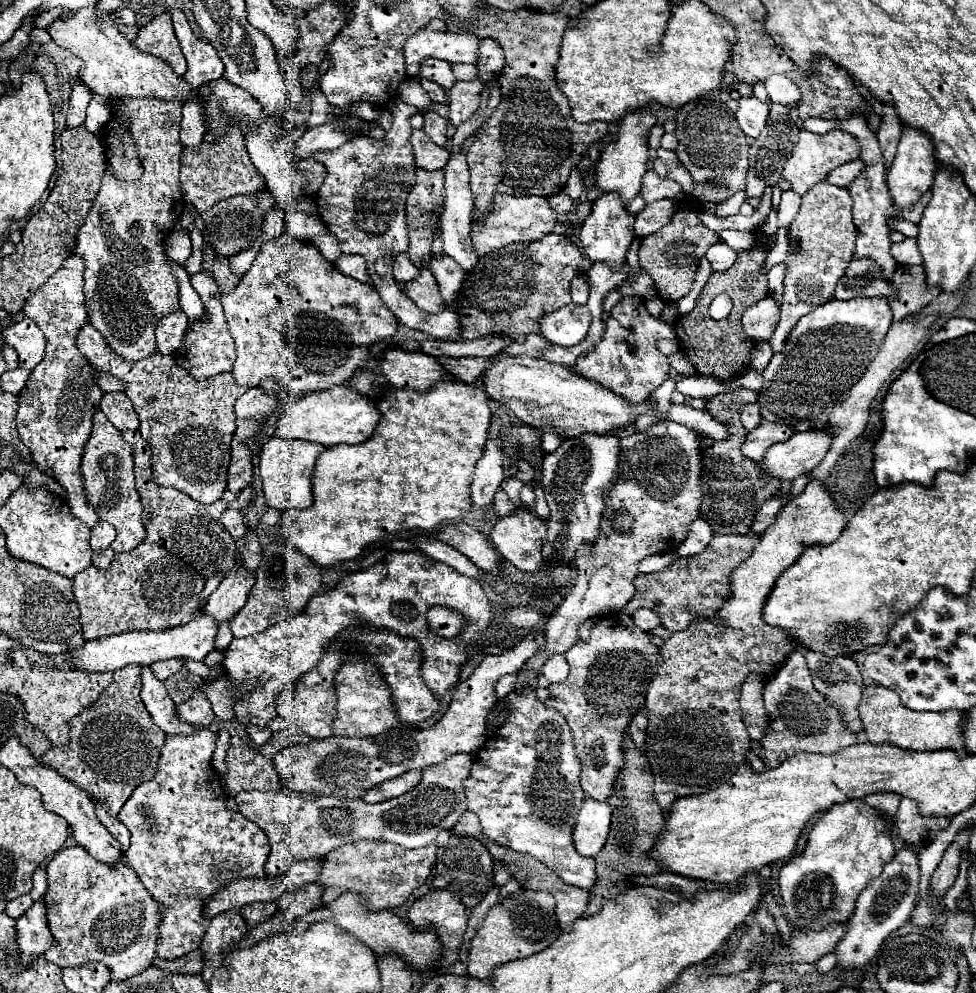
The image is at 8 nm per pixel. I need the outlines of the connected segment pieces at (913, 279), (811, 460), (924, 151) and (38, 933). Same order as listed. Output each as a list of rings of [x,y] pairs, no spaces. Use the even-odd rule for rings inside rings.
[[[898,266],[894,276],[890,278],[890,284],[898,292],[898,296],[886,298],[894,314],[894,322],[900,322],[910,314],[918,314],[938,296],[938,292],[930,292],[926,288],[926,276],[922,276],[922,266]]]
[[[824,430],[796,432],[790,440],[768,448],[764,460],[760,462],[762,476],[794,482],[798,476],[816,468],[828,448],[830,434]]]
[[[904,128],[894,164],[888,172],[888,188],[890,188],[894,206],[898,210],[908,210],[910,204],[916,204],[918,198],[922,198],[922,194],[932,186],[936,170],[938,170],[938,164],[934,160],[934,148],[930,144],[930,138],[914,128]]]
[[[38,900],[16,920],[16,960],[20,960],[22,968],[28,968],[34,958],[48,952],[54,944],[56,940],[48,928],[46,906]]]

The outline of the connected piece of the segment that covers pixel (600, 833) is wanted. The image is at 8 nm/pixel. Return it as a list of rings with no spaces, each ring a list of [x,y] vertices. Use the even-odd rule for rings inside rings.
[[[586,798],[578,812],[578,820],[574,826],[574,846],[582,856],[596,856],[610,832],[612,820],[610,804]]]

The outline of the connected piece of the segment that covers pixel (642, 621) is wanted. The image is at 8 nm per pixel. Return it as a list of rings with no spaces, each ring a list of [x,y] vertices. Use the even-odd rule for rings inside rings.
[[[646,608],[636,610],[636,612],[632,614],[632,618],[634,618],[634,624],[638,624],[638,626],[640,626],[642,630],[646,630],[646,632],[662,626],[658,612],[652,612],[652,610],[646,610]]]

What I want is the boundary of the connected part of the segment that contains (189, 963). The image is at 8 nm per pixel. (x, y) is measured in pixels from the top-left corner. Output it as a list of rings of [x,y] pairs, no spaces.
[[[194,950],[178,960],[160,960],[160,958],[154,958],[152,962],[154,968],[160,968],[164,972],[178,972],[178,974],[200,974],[200,968],[202,968],[202,950]]]

